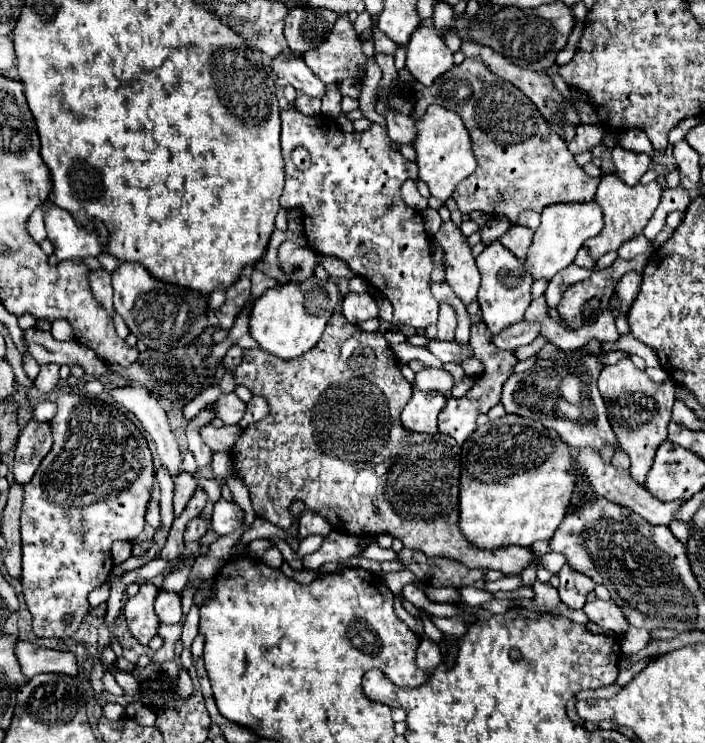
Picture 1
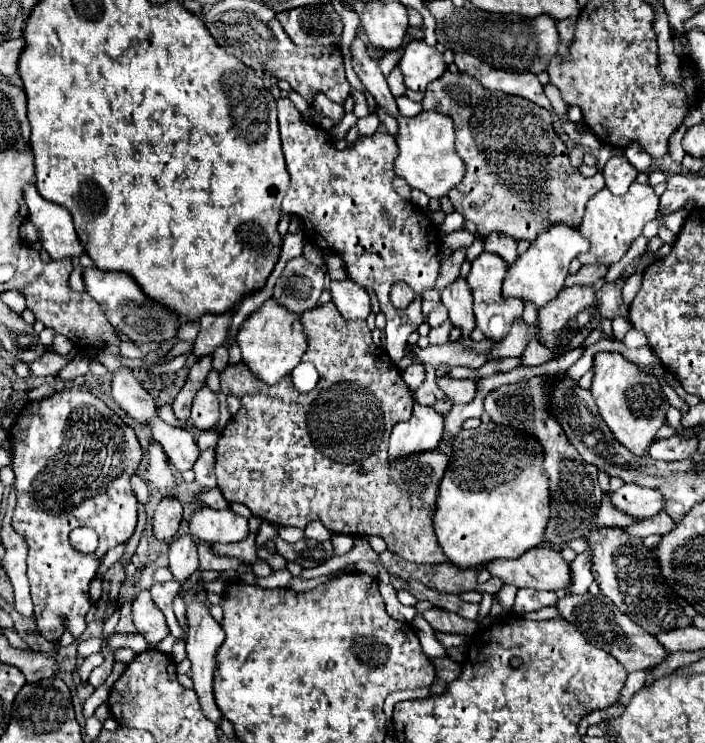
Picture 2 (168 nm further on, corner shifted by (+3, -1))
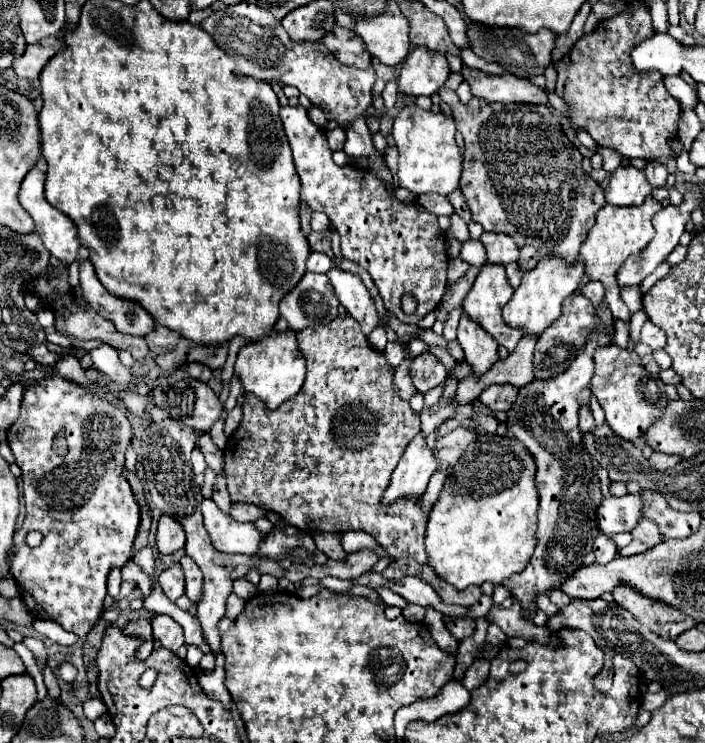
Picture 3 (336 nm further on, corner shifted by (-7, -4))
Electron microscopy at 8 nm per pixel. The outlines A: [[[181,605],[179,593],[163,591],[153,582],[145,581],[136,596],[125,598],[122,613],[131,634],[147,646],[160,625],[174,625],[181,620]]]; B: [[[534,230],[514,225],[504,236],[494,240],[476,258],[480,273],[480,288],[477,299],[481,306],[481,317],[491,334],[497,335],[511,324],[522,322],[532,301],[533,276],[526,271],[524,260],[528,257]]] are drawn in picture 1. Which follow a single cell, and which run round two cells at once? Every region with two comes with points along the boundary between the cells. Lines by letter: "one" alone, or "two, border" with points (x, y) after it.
A: two, border (160, 589), (153, 603), (154, 612), (160, 624)
B: two, border (498, 238), (503, 245), (523, 262)

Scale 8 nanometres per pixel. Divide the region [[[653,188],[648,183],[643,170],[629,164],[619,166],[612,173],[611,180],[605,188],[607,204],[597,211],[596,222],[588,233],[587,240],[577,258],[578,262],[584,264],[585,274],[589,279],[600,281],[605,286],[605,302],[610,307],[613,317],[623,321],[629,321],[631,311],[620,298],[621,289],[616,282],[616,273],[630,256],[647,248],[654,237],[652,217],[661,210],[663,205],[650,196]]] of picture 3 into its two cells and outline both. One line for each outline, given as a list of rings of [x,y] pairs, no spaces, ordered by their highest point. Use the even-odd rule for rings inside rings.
[[[622,165],[612,173],[605,188],[606,202],[616,206],[637,206],[644,203],[653,188],[643,170]]]
[[[650,195],[645,198],[644,203],[637,206],[605,204],[600,208],[600,211],[597,211],[596,222],[588,233],[585,244],[580,249],[577,261],[584,264],[585,274],[589,276],[590,280],[600,281],[605,286],[605,302],[610,307],[613,317],[617,319],[629,321],[631,311],[620,298],[621,289],[616,282],[616,273],[630,256],[638,254],[648,247],[655,234],[652,217],[662,207],[662,203]]]

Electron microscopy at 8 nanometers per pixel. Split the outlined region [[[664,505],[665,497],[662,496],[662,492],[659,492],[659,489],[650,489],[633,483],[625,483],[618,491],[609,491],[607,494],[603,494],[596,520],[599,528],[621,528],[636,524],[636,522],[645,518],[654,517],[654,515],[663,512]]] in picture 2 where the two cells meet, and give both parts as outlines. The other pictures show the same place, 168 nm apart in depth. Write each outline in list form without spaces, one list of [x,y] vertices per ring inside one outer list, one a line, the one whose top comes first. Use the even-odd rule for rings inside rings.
[[[625,483],[618,491],[607,492],[607,498],[615,509],[638,520],[654,517],[663,512],[665,505],[665,497],[659,489],[633,483]]]
[[[603,494],[602,503],[599,506],[596,520],[599,528],[621,528],[639,522],[638,519],[629,517],[629,515],[621,513],[615,509],[614,506],[610,504],[609,498],[607,498],[607,494]]]

